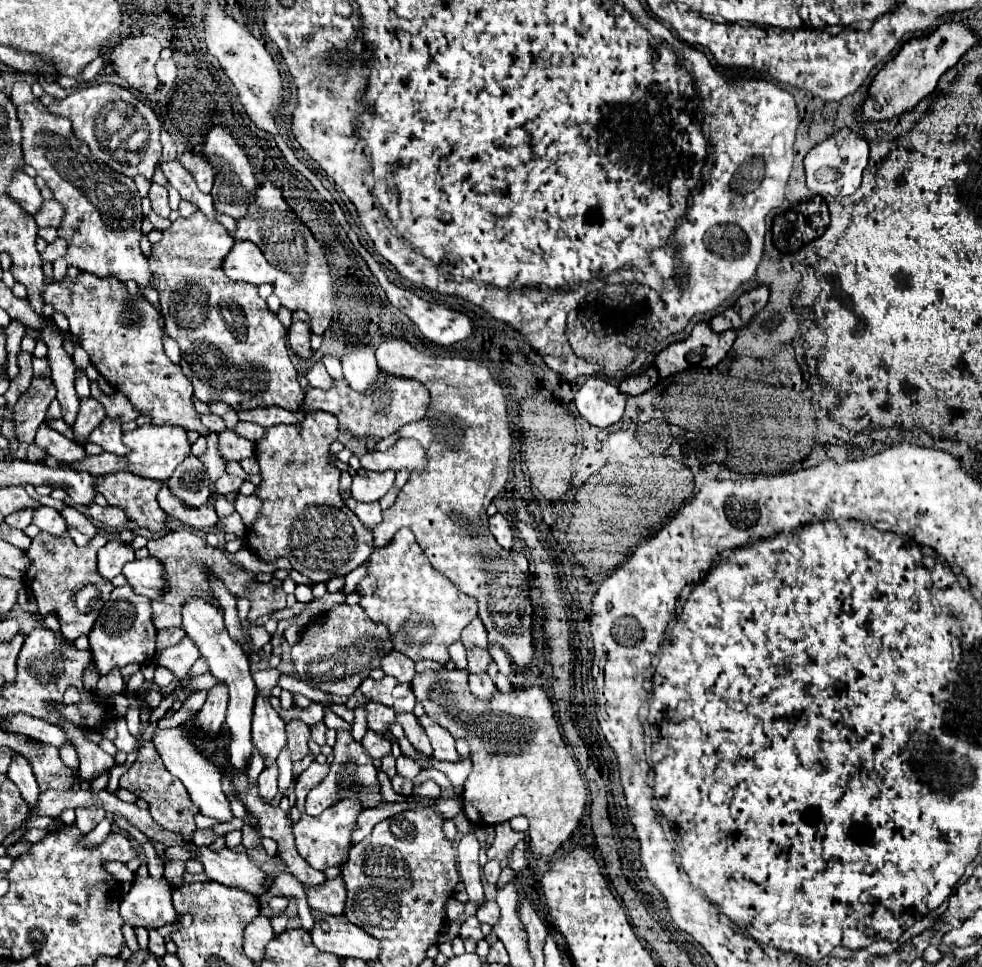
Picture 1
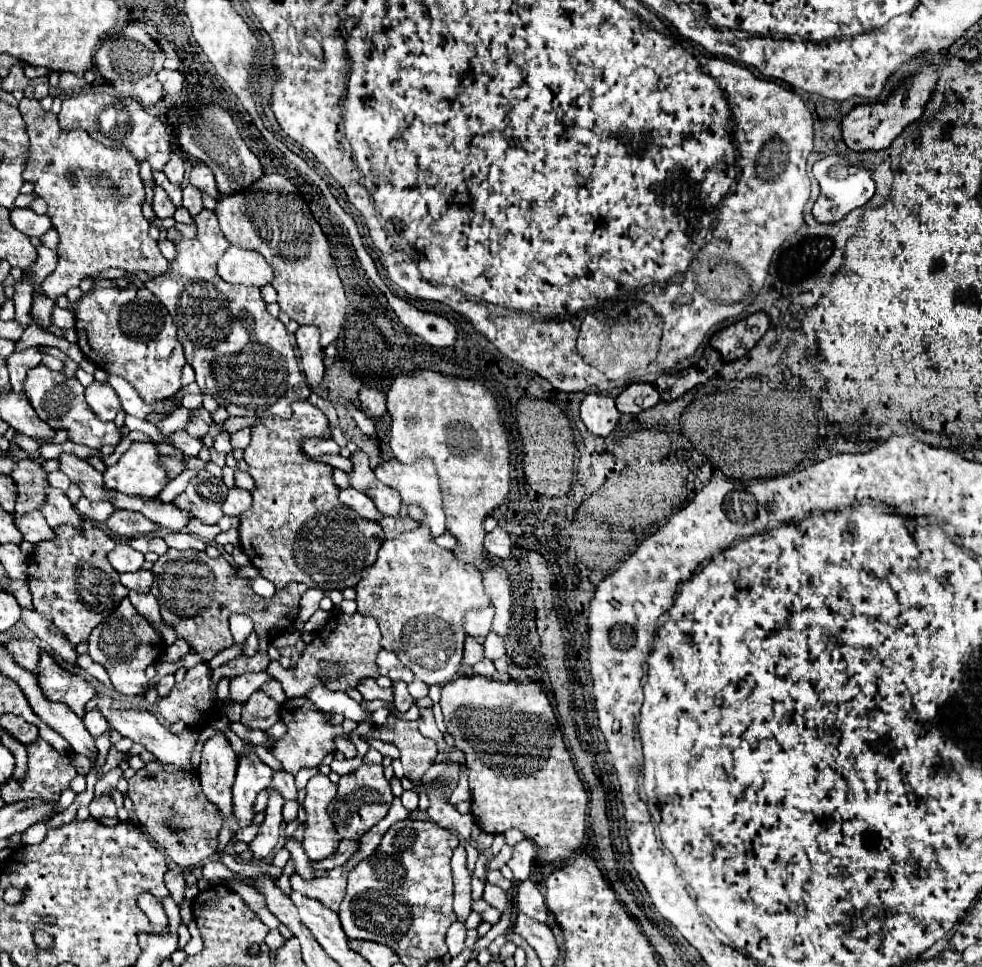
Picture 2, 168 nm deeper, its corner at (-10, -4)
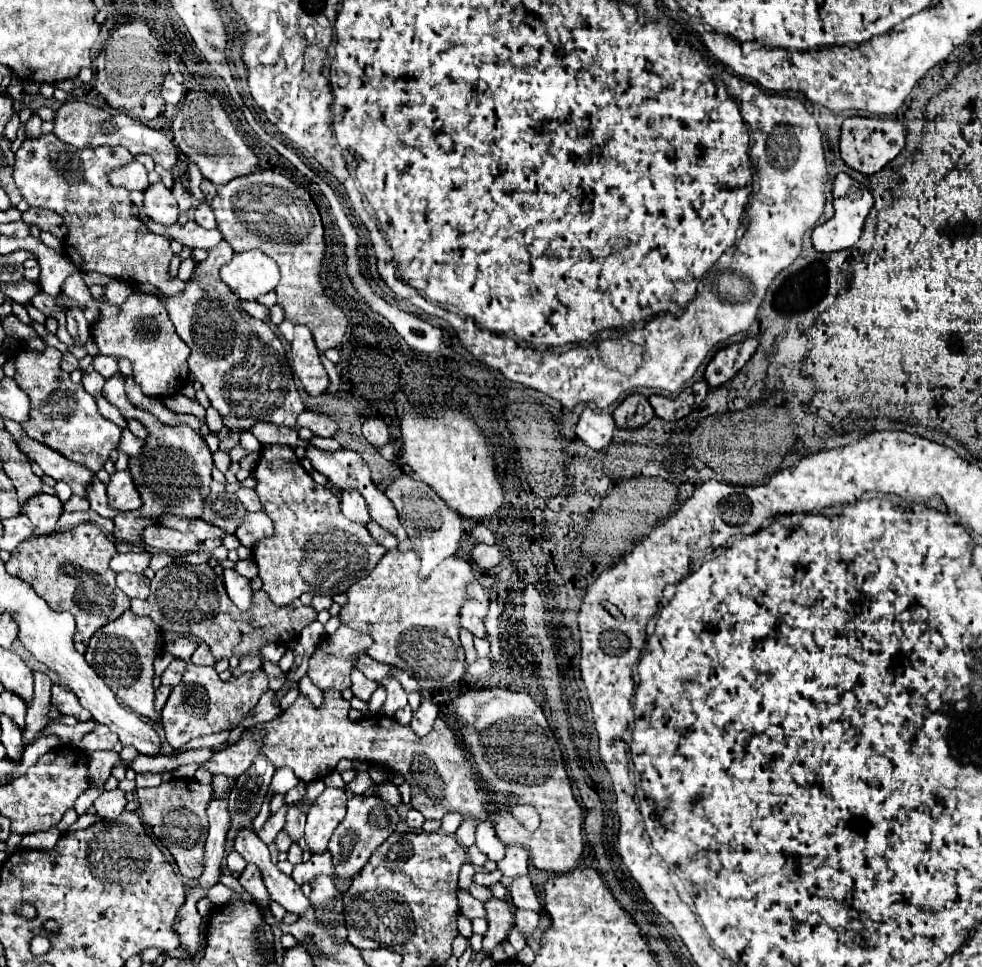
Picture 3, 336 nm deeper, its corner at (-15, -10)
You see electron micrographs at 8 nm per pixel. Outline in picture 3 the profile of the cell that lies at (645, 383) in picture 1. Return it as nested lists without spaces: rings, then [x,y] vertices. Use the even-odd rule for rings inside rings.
[[[632,394],[628,396],[616,410],[614,410],[614,422],[616,428],[640,428],[644,426],[650,418],[652,418],[652,408],[648,406],[648,400],[640,394]],[[638,406],[644,406],[642,412],[638,412]]]

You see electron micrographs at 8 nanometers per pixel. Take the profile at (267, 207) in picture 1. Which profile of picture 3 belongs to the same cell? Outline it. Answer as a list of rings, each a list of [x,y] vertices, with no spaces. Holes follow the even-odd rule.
[[[256,170],[252,174],[232,178],[228,184],[216,186],[216,196],[210,208],[218,220],[218,230],[224,234],[224,240],[232,246],[234,252],[258,248],[278,262],[282,278],[274,292],[278,304],[284,308],[284,318],[292,324],[304,324],[310,328],[329,376],[331,385],[326,392],[336,394],[341,380],[335,364],[324,358],[324,350],[340,346],[348,328],[348,320],[344,312],[334,304],[334,300],[324,294],[324,288],[320,284],[324,230],[318,208],[312,202],[310,194],[280,172]]]

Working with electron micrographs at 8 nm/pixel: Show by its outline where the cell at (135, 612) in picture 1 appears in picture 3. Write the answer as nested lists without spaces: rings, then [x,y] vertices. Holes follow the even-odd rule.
[[[126,610],[118,620],[108,622],[108,626],[102,626],[96,630],[96,634],[90,638],[86,648],[86,662],[100,674],[100,678],[108,684],[108,688],[116,694],[116,698],[134,710],[138,716],[150,718],[154,722],[160,722],[160,714],[154,708],[154,658],[164,650],[164,636],[162,630],[152,622],[152,618],[140,618]]]

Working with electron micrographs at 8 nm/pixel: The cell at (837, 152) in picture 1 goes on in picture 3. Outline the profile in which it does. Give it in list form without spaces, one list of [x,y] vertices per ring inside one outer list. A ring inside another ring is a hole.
[[[840,172],[834,178],[832,194],[834,194],[834,210],[836,210],[832,220],[816,226],[814,232],[812,232],[812,246],[820,254],[830,254],[830,252],[852,248],[862,234],[862,226],[864,226],[864,220],[866,220],[870,208],[874,206],[874,198],[870,194],[870,190],[864,188],[862,184],[858,184],[854,178],[850,178],[844,172]]]

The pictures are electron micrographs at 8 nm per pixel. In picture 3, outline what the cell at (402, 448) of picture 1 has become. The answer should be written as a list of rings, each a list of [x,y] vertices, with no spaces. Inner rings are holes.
[[[400,476],[398,480],[394,480],[386,488],[386,496],[398,510],[398,518],[406,528],[408,538],[412,540],[412,550],[420,556],[420,580],[424,582],[436,568],[436,564],[458,552],[464,534],[462,518],[456,512],[452,512],[434,490],[430,490],[424,482],[412,480],[410,476]]]

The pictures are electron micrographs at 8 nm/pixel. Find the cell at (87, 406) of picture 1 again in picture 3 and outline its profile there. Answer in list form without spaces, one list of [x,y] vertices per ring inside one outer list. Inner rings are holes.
[[[118,372],[104,384],[104,398],[114,404],[124,418],[136,418],[144,424],[144,428],[150,434],[150,446],[144,446],[144,450],[138,456],[130,458],[130,474],[132,482],[142,498],[142,508],[132,510],[128,514],[116,514],[114,518],[114,530],[112,536],[120,542],[132,542],[138,544],[142,540],[142,530],[150,524],[158,524],[158,520],[166,514],[180,516],[180,518],[202,518],[202,506],[206,498],[210,496],[210,482],[212,482],[212,452],[206,446],[204,438],[198,436],[190,426],[178,424],[178,426],[166,426],[156,416],[152,416],[146,410],[140,410],[130,404],[124,392],[124,376]]]

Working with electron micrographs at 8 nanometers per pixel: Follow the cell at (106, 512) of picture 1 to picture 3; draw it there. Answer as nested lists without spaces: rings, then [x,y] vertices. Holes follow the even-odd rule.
[[[148,526],[148,530],[144,530],[144,544],[174,556],[198,552],[202,548],[202,542],[194,534],[182,534],[164,526]]]

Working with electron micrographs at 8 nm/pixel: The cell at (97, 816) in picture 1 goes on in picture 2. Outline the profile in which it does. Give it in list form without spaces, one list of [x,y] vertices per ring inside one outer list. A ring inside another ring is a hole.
[[[101,796],[99,800],[93,800],[89,804],[89,812],[91,812],[91,818],[97,822],[101,822],[101,818],[117,816],[117,808],[109,796]]]

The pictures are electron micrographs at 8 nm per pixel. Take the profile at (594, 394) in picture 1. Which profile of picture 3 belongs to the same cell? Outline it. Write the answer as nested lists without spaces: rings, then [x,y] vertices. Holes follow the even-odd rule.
[[[586,408],[580,414],[580,420],[576,424],[576,438],[582,440],[592,450],[602,450],[610,444],[612,434],[616,430],[614,418],[608,412],[596,412]]]

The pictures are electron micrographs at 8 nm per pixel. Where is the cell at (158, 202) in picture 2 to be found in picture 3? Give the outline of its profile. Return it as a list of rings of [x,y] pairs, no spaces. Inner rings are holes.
[[[156,182],[156,184],[150,184],[148,190],[144,192],[144,202],[142,202],[142,212],[158,222],[158,224],[164,224],[164,226],[172,226],[176,224],[178,220],[178,204],[172,196],[172,192],[162,184],[162,182]]]

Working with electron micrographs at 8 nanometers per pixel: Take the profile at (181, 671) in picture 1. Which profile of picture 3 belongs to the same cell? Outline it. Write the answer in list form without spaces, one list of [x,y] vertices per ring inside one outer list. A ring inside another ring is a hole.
[[[186,662],[186,672],[180,684],[172,688],[168,702],[160,712],[168,744],[174,750],[178,750],[182,744],[186,744],[192,738],[222,732],[222,730],[228,732],[236,730],[244,720],[244,716],[258,704],[262,692],[266,690],[268,690],[268,676],[262,668],[254,672],[244,672],[238,678],[230,678],[228,682],[222,682],[214,668]]]

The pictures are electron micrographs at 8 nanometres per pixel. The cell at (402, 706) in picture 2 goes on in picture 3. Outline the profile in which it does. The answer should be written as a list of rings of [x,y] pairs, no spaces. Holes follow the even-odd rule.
[[[384,678],[380,682],[376,682],[380,688],[386,690],[386,702],[382,706],[382,714],[386,716],[394,716],[396,710],[404,708],[408,704],[408,698],[406,698],[406,692],[402,690],[402,686],[398,684],[396,678]]]

